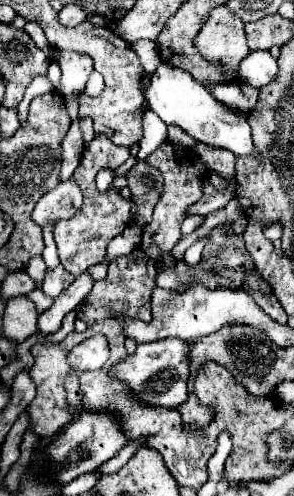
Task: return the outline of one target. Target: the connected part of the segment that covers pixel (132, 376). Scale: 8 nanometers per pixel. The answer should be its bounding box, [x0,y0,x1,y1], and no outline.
[112,339,190,409]

